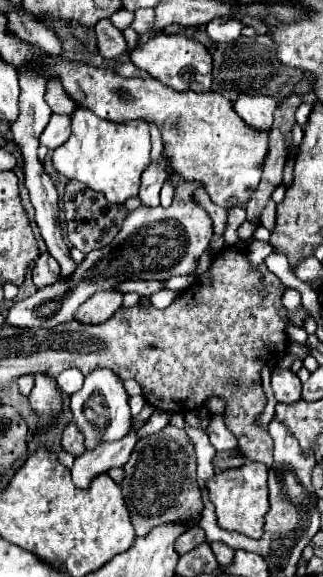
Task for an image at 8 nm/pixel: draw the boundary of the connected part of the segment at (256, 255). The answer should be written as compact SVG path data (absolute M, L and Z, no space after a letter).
M254 240L249 243L249 261L253 261L253 265L259 265L271 253L276 253L275 248L263 241Z

